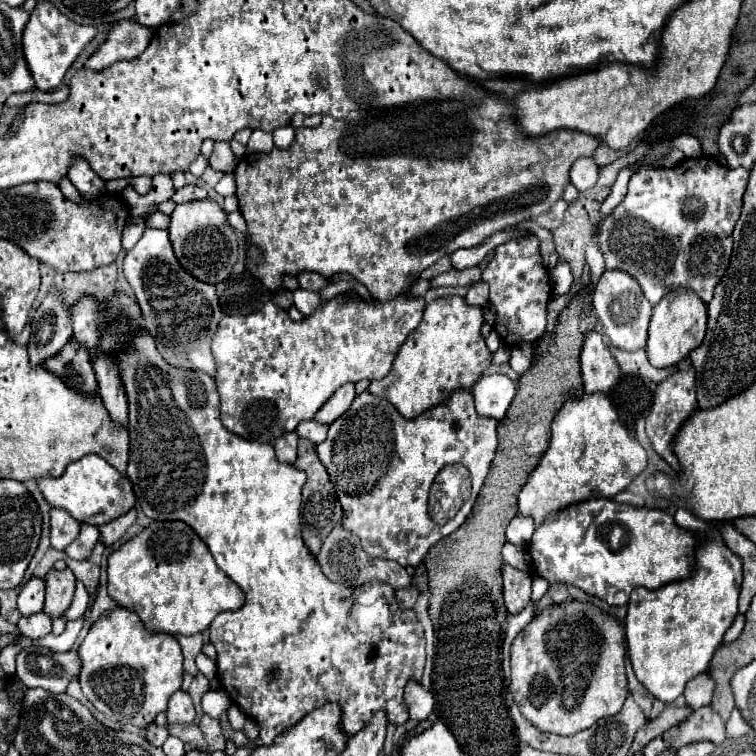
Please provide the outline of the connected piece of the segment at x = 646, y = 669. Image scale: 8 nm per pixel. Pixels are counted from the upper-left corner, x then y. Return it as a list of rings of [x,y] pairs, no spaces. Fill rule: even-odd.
[[[701,540],[695,556],[695,570],[689,578],[665,584],[655,590],[635,588],[627,604],[625,638],[635,676],[653,698],[663,702],[673,702],[677,696],[683,694],[685,684],[691,678],[709,668],[715,650],[719,648],[725,632],[731,628],[737,616],[737,600],[743,582],[743,560],[717,540]]]

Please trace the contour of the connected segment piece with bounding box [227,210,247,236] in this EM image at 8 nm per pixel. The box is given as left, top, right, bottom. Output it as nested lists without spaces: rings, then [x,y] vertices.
[[[236,210],[235,212],[231,212],[231,214],[227,215],[227,219],[229,224],[235,228],[235,230],[239,230],[241,234],[244,236],[247,236],[247,226],[245,220],[243,220],[243,216],[241,216],[241,213],[239,210]]]

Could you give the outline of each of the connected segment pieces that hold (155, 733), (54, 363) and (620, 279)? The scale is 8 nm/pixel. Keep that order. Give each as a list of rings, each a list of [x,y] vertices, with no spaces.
[[[149,724],[149,726],[145,728],[145,738],[147,738],[153,746],[163,746],[163,742],[165,742],[167,736],[169,736],[167,728],[161,728],[161,726],[155,726],[155,724]]]
[[[69,340],[69,344],[65,344],[65,348],[61,348],[53,360],[45,360],[45,368],[81,392],[97,392],[97,380],[89,350],[85,350],[85,346],[77,344],[75,340]]]
[[[605,270],[595,292],[593,292],[593,308],[597,318],[603,322],[605,334],[611,344],[621,350],[637,350],[647,344],[647,324],[651,318],[651,304],[643,296],[641,286],[621,270]]]

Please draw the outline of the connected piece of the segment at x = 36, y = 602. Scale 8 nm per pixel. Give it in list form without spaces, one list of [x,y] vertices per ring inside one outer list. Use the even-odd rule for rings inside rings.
[[[31,578],[19,592],[19,600],[17,600],[19,612],[29,616],[29,614],[37,614],[43,610],[45,606],[45,580],[41,578]]]

